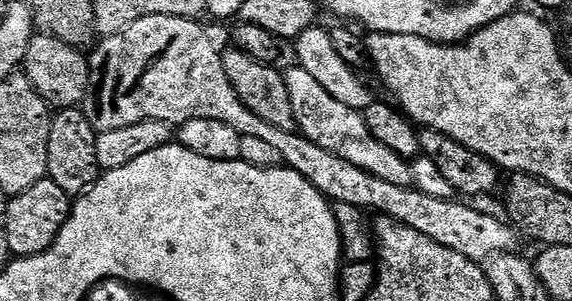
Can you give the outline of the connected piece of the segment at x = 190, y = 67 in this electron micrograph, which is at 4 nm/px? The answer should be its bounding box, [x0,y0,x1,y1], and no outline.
[83,16,519,262]

